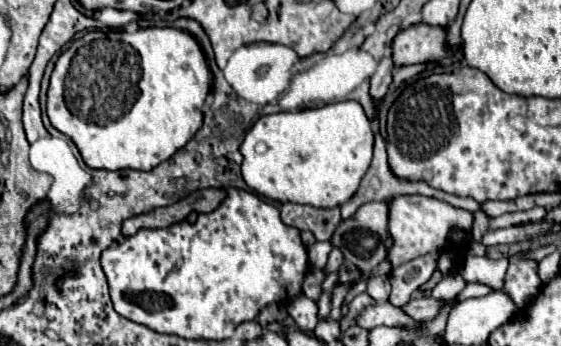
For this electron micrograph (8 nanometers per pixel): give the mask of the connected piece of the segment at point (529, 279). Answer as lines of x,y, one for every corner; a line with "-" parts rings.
521,256
511,258
503,290
507,294
513,294
513,302
517,302
519,310
525,308
525,302
529,302
529,298
533,298
539,288
541,280
537,276
537,262
523,260

